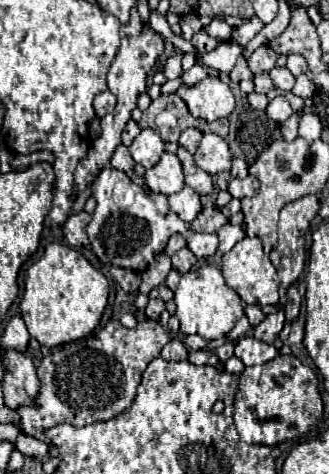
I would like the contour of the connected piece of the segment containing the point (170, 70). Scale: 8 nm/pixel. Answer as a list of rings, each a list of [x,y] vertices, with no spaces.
[[[173,52],[173,54],[167,58],[167,62],[165,62],[165,70],[163,70],[163,74],[165,74],[167,80],[173,80],[173,78],[177,78],[177,76],[183,74],[181,58],[183,58],[181,52]]]

